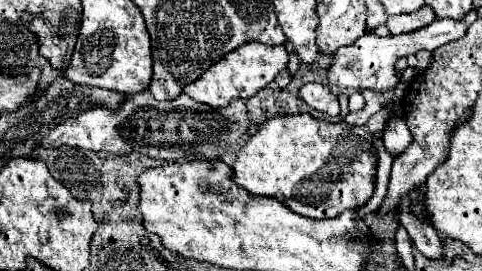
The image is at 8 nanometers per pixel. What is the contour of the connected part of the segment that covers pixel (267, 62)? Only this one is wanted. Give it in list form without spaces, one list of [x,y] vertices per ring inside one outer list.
[[[249,41],[237,47],[237,51],[229,51],[223,59],[219,59],[219,63],[211,65],[199,79],[183,87],[183,91],[199,103],[211,107],[225,107],[235,97],[249,99],[259,89],[267,87],[277,77],[279,71],[287,69],[287,61],[289,61],[289,53],[285,45],[265,45],[265,43]]]

